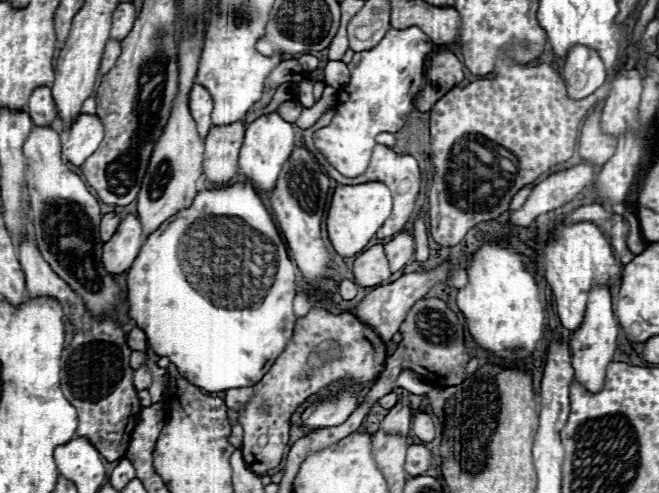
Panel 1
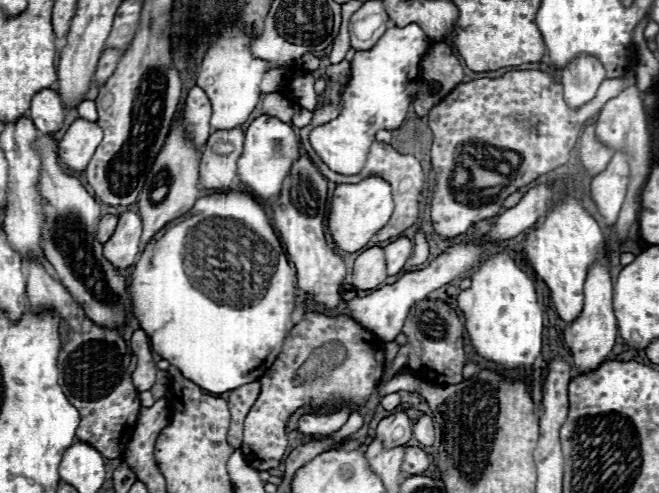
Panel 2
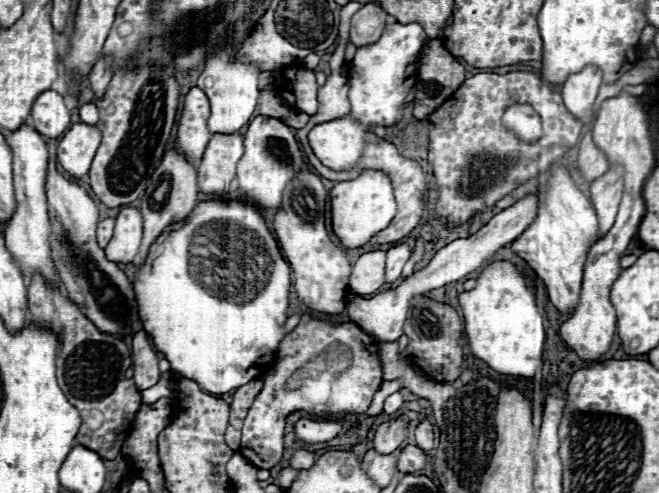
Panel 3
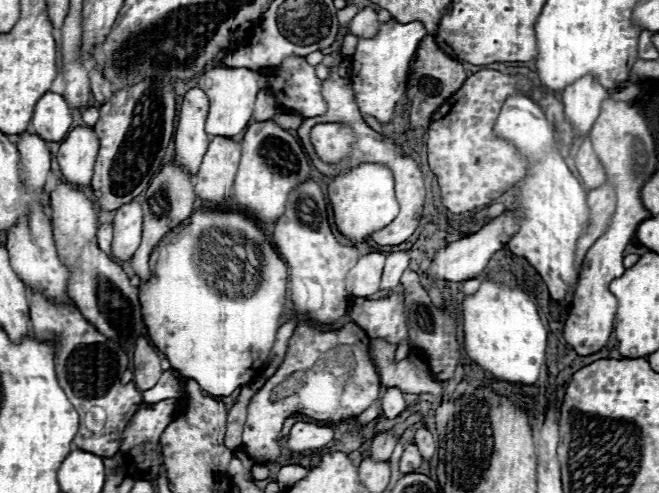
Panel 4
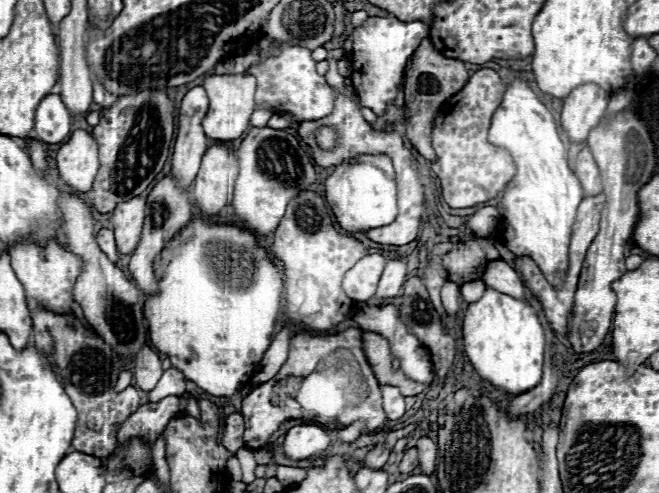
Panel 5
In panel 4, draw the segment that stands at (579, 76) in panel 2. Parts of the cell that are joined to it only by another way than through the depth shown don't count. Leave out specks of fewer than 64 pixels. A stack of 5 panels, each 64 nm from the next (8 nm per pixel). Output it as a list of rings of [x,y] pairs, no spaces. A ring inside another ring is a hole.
[[[582,76],[564,88],[562,102],[570,124],[578,134],[588,134],[600,114],[600,104],[608,98],[608,92],[594,76]]]

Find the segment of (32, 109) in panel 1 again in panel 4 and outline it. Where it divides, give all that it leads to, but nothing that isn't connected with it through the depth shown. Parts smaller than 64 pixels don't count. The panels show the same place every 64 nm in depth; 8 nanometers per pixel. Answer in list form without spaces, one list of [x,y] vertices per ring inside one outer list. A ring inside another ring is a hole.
[[[46,92],[34,108],[32,116],[32,130],[48,140],[48,142],[60,142],[72,124],[72,114],[66,104],[66,100],[60,94]]]

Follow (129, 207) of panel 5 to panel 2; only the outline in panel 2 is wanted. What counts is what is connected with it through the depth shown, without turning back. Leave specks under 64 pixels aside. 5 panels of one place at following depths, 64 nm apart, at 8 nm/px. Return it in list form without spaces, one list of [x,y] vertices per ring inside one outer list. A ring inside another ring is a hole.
[[[136,212],[120,214],[116,232],[104,244],[104,258],[116,270],[132,266],[138,252],[140,252],[140,234],[142,234],[140,216]]]

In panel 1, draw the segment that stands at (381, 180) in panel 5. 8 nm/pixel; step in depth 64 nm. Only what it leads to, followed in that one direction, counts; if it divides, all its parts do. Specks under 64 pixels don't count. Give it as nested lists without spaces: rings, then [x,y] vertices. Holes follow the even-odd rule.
[[[364,182],[356,186],[340,184],[334,190],[328,218],[326,218],[328,238],[336,254],[342,258],[360,254],[364,246],[374,238],[376,230],[386,222],[386,218],[390,216],[390,210],[392,210],[392,196],[390,196],[390,190],[382,182]]]

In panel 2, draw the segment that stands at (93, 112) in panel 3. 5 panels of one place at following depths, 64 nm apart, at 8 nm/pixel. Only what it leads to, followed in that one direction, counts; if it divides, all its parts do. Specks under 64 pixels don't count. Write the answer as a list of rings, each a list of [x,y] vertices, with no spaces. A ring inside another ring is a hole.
[[[84,100],[84,102],[78,106],[78,114],[80,114],[80,118],[84,118],[84,120],[92,120],[92,122],[94,122],[94,120],[98,118],[94,100]]]

